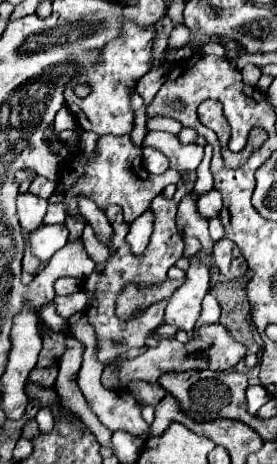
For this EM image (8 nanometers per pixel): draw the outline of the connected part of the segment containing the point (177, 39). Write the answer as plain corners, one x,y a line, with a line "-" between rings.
181,24
175,27
175,29
173,29
171,32
168,40
167,50
169,48
180,49
181,47
185,46
190,39
191,37
189,29
184,24

